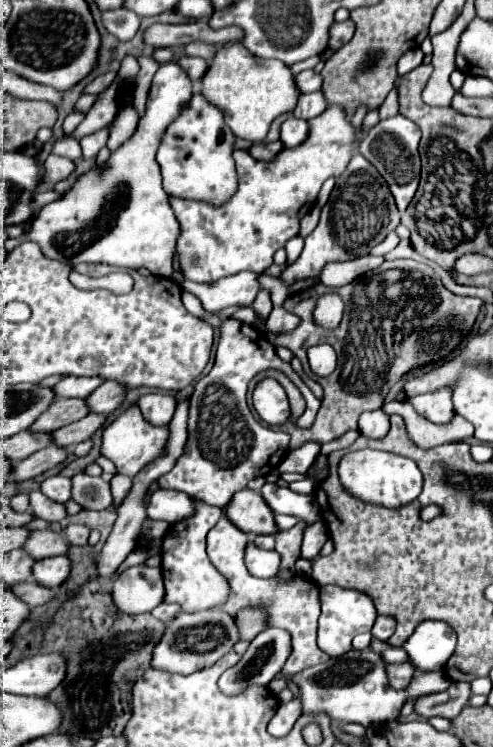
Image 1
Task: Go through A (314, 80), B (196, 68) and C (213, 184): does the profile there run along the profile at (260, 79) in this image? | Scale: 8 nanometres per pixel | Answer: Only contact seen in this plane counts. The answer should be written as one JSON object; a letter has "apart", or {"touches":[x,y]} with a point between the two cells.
{"A":{"touches":[296,85]},"B":{"touches":[204,73]},"C":{"touches":[219,107]}}

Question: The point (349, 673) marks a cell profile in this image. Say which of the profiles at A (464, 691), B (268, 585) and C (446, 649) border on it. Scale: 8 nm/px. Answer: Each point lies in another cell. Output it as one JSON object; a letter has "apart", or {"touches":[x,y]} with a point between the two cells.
{"A":{"touches":[435,692]},"B":{"touches":[308,667]},"C":{"touches":[430,671]}}

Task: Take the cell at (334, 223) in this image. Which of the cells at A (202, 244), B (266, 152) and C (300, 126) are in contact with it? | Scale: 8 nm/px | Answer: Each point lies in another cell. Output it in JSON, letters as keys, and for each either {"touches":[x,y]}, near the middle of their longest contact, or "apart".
{"A":{"touches":[348,164]},"B":"apart","C":"apart"}

